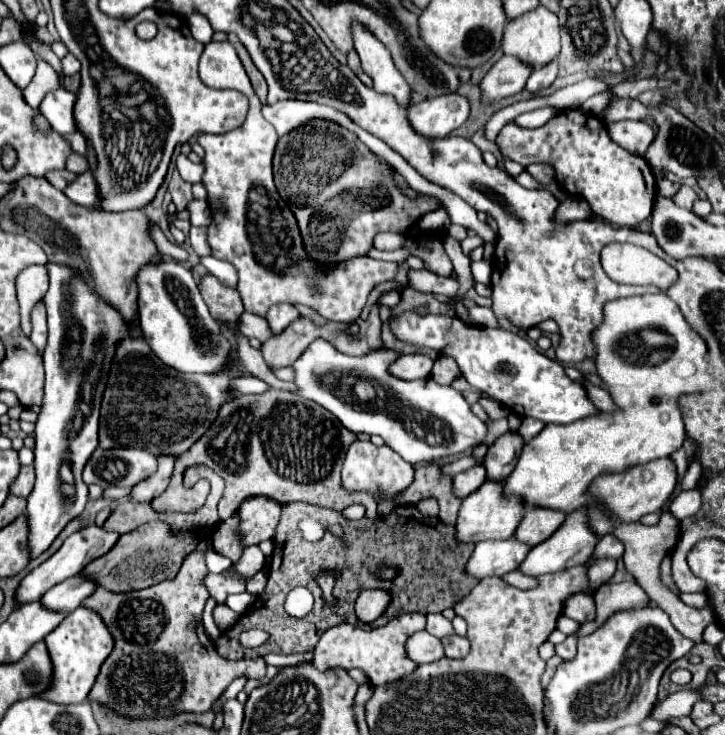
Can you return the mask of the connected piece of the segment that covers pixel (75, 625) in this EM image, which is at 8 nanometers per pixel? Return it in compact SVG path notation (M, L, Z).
M77 607L71 615L63 619L63 623L57 629L53 629L45 637L45 645L53 663L53 679L43 693L37 693L37 697L59 705L83 703L95 683L101 663L113 649L113 637L105 629L105 623L91 609Z

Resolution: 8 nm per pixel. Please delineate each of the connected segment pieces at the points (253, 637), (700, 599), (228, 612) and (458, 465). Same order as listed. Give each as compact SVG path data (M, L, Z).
M251 629L248 636L248 643L245 643L247 636L241 636L240 643L247 648L254 648L262 645L269 638L269 634L261 629Z
M681 593L681 600L692 607L703 608L707 605L707 596L705 593Z
M215 605L215 609L213 609L213 619L215 619L217 627L219 627L221 631L225 631L225 629L229 629L229 627L233 627L233 625L237 623L239 613L235 613L233 609L229 609L227 605Z
M461 457L461 459L453 461L453 463L443 465L443 473L445 473L445 475L457 475L457 473L461 473L461 471L465 471L465 469L469 469L469 467L473 467L475 463L477 463L477 461L475 461L473 457Z

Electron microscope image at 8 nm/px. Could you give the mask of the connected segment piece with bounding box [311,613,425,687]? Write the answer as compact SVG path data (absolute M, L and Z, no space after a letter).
M409 613L409 615L399 615L393 621L389 621L385 627L381 629L359 629L353 627L349 623L345 625L337 625L333 629L327 629L315 651L313 651L313 665L319 671L327 671L327 669L351 669L357 667L361 671L365 671L365 675L369 677L369 683L373 687L381 687L381 685L389 685L399 681L401 677L413 673L417 669L417 663L409 659L409 655L405 653L405 641L415 633L425 629L425 615L421 613Z

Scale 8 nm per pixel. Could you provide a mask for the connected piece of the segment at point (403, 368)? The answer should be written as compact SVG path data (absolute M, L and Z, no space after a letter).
M403 355L389 365L389 373L403 381L413 381L413 379L429 377L431 367L433 361L425 355Z

